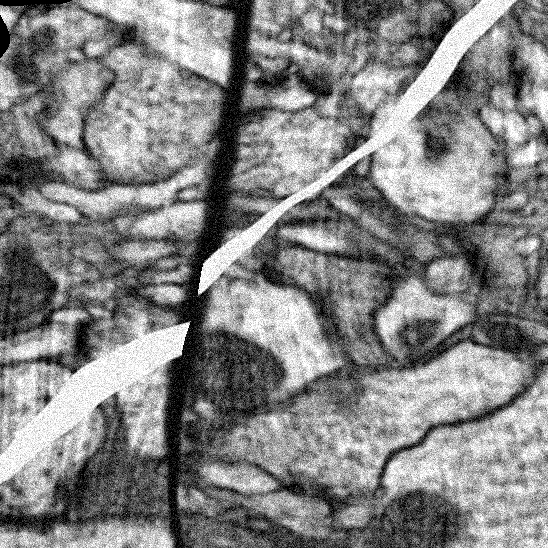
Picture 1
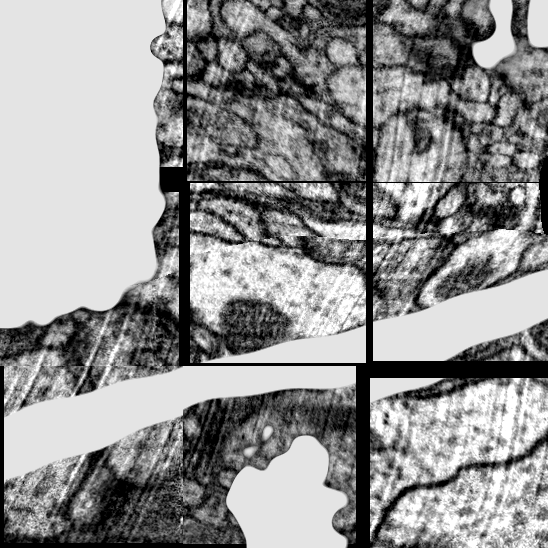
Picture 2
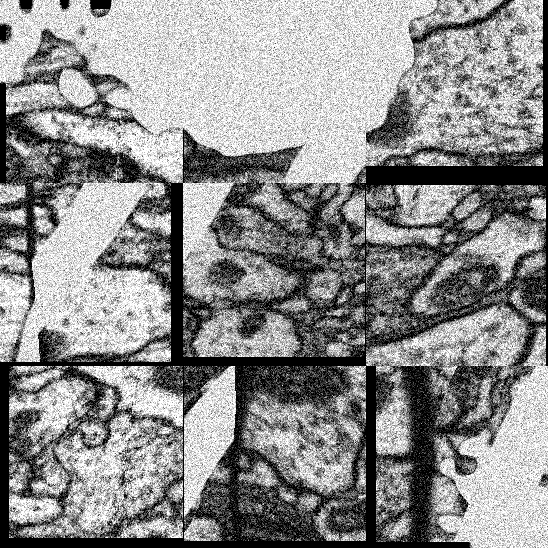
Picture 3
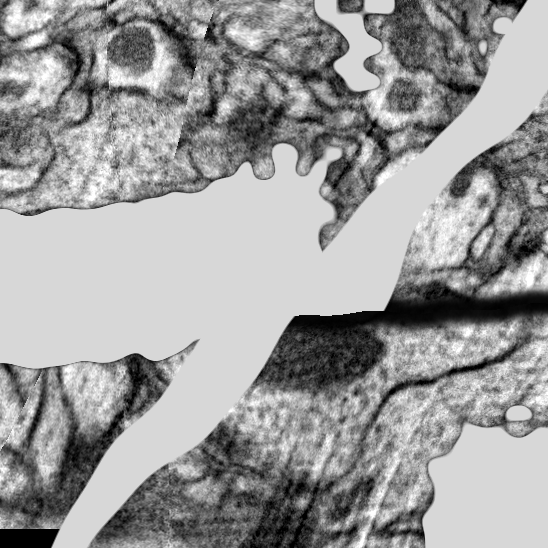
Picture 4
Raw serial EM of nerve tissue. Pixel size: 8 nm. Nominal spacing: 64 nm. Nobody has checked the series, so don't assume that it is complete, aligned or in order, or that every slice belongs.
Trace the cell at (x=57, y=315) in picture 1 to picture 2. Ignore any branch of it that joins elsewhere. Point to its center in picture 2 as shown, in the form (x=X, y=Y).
(x=59, y=334)

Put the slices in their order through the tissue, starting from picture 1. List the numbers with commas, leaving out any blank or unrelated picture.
1, 2, 3, 4

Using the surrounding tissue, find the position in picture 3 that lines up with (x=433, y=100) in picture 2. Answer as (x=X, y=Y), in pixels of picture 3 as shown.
(x=279, y=288)

